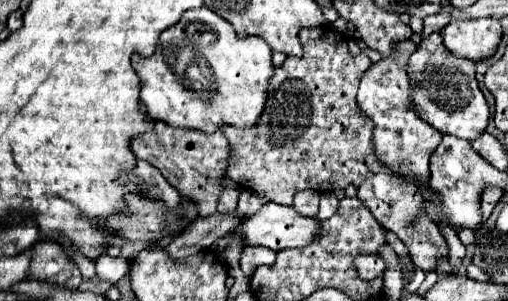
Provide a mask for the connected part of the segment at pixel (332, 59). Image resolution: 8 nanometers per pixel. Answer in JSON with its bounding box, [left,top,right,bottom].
[221,25,449,273]

